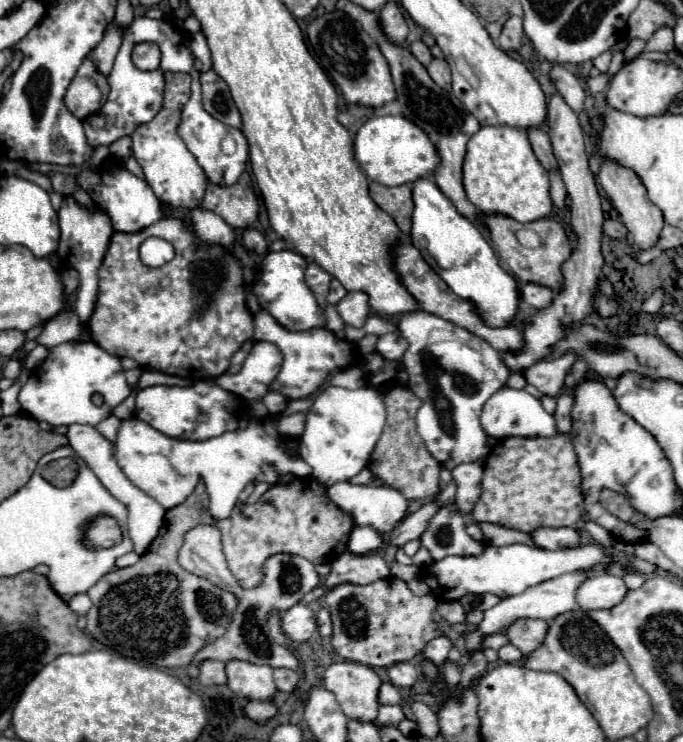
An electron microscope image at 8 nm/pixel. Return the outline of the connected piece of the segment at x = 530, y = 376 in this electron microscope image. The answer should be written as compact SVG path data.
M566 351L558 359L544 359L530 369L526 369L522 375L530 385L534 385L538 391L550 397L558 397L564 389L564 377L570 371L570 367L578 361L578 355L572 351Z

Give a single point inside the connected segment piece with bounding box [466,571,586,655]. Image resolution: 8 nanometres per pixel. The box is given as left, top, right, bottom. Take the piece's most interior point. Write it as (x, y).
(547, 600)

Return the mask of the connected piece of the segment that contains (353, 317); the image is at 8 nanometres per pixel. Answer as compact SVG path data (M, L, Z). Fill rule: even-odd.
M364 291L348 293L336 307L338 307L338 313L342 315L344 323L352 325L352 327L362 327L366 317L370 315L368 293L364 293Z

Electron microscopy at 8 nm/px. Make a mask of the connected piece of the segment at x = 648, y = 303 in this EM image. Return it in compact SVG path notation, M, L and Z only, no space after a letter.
M656 289L656 291L652 293L652 297L644 301L644 305L640 307L640 311L642 311L642 313L658 313L660 307L662 307L662 297L664 297L664 291L662 291L662 289Z

